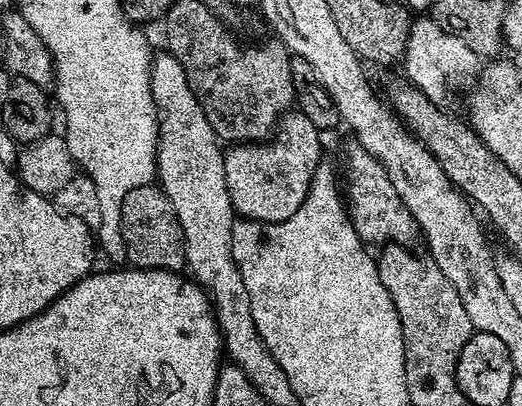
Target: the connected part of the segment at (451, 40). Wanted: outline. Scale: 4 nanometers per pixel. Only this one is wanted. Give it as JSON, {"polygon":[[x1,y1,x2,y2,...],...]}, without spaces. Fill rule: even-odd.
{"polygon":[[414,18,409,25,403,64,404,78,433,103,440,104,448,87,457,87,479,71,479,57,458,35,450,33,436,18]]}

